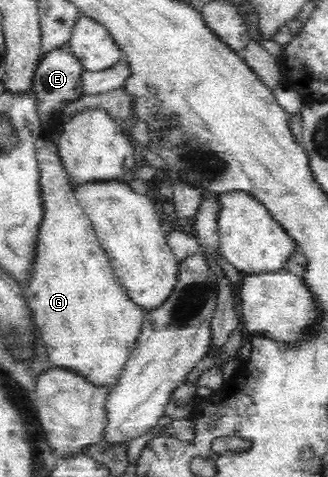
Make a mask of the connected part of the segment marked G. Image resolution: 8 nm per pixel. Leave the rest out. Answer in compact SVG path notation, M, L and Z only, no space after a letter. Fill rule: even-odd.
M39 137L35 141L35 148L40 170L44 215L36 238L35 258L30 270L31 278L27 282L27 288L22 290L33 314L39 347L45 362L81 373L93 385L112 389L118 383L131 352L135 350L145 311L131 301L125 288L114 275L108 256L93 230L92 222L74 195L74 189L69 185L69 175L59 158L57 144Z

